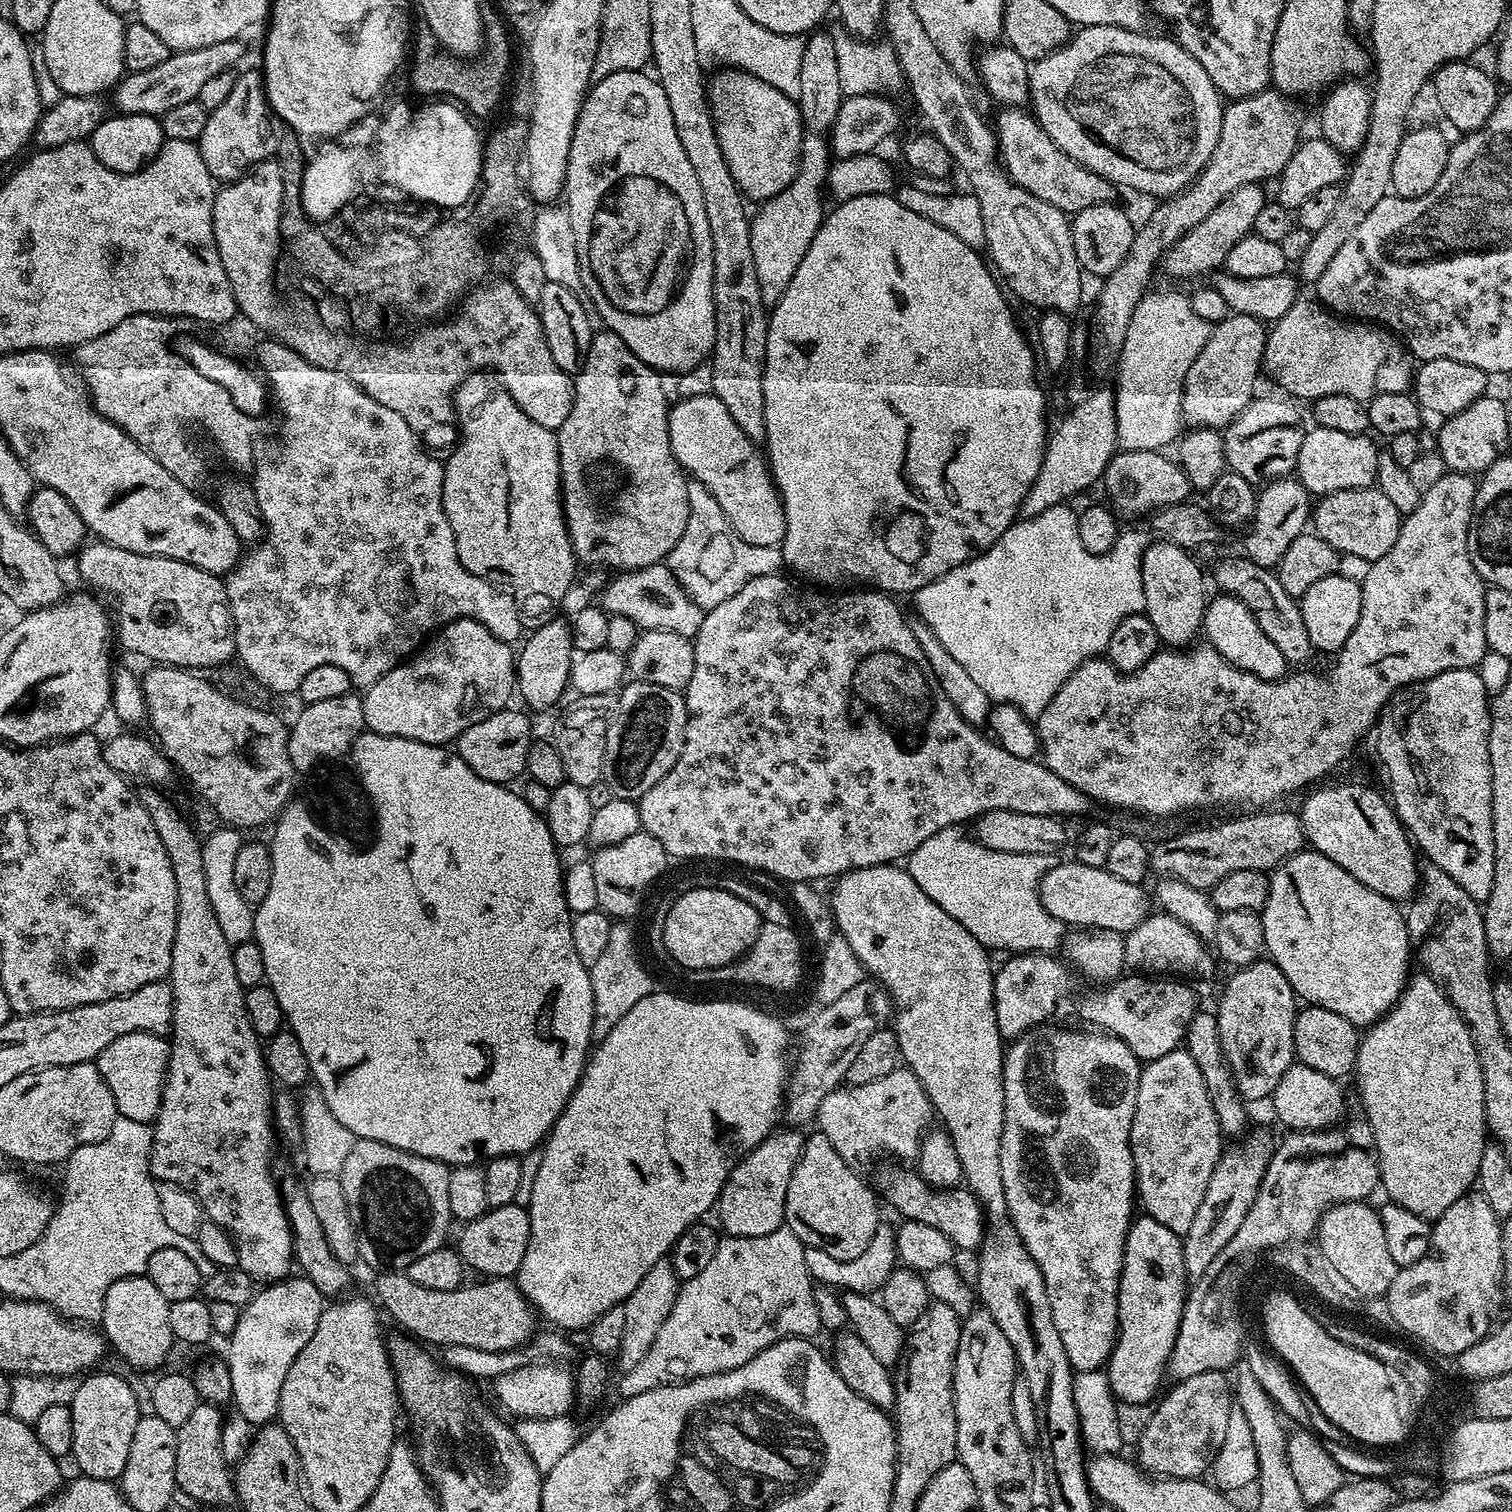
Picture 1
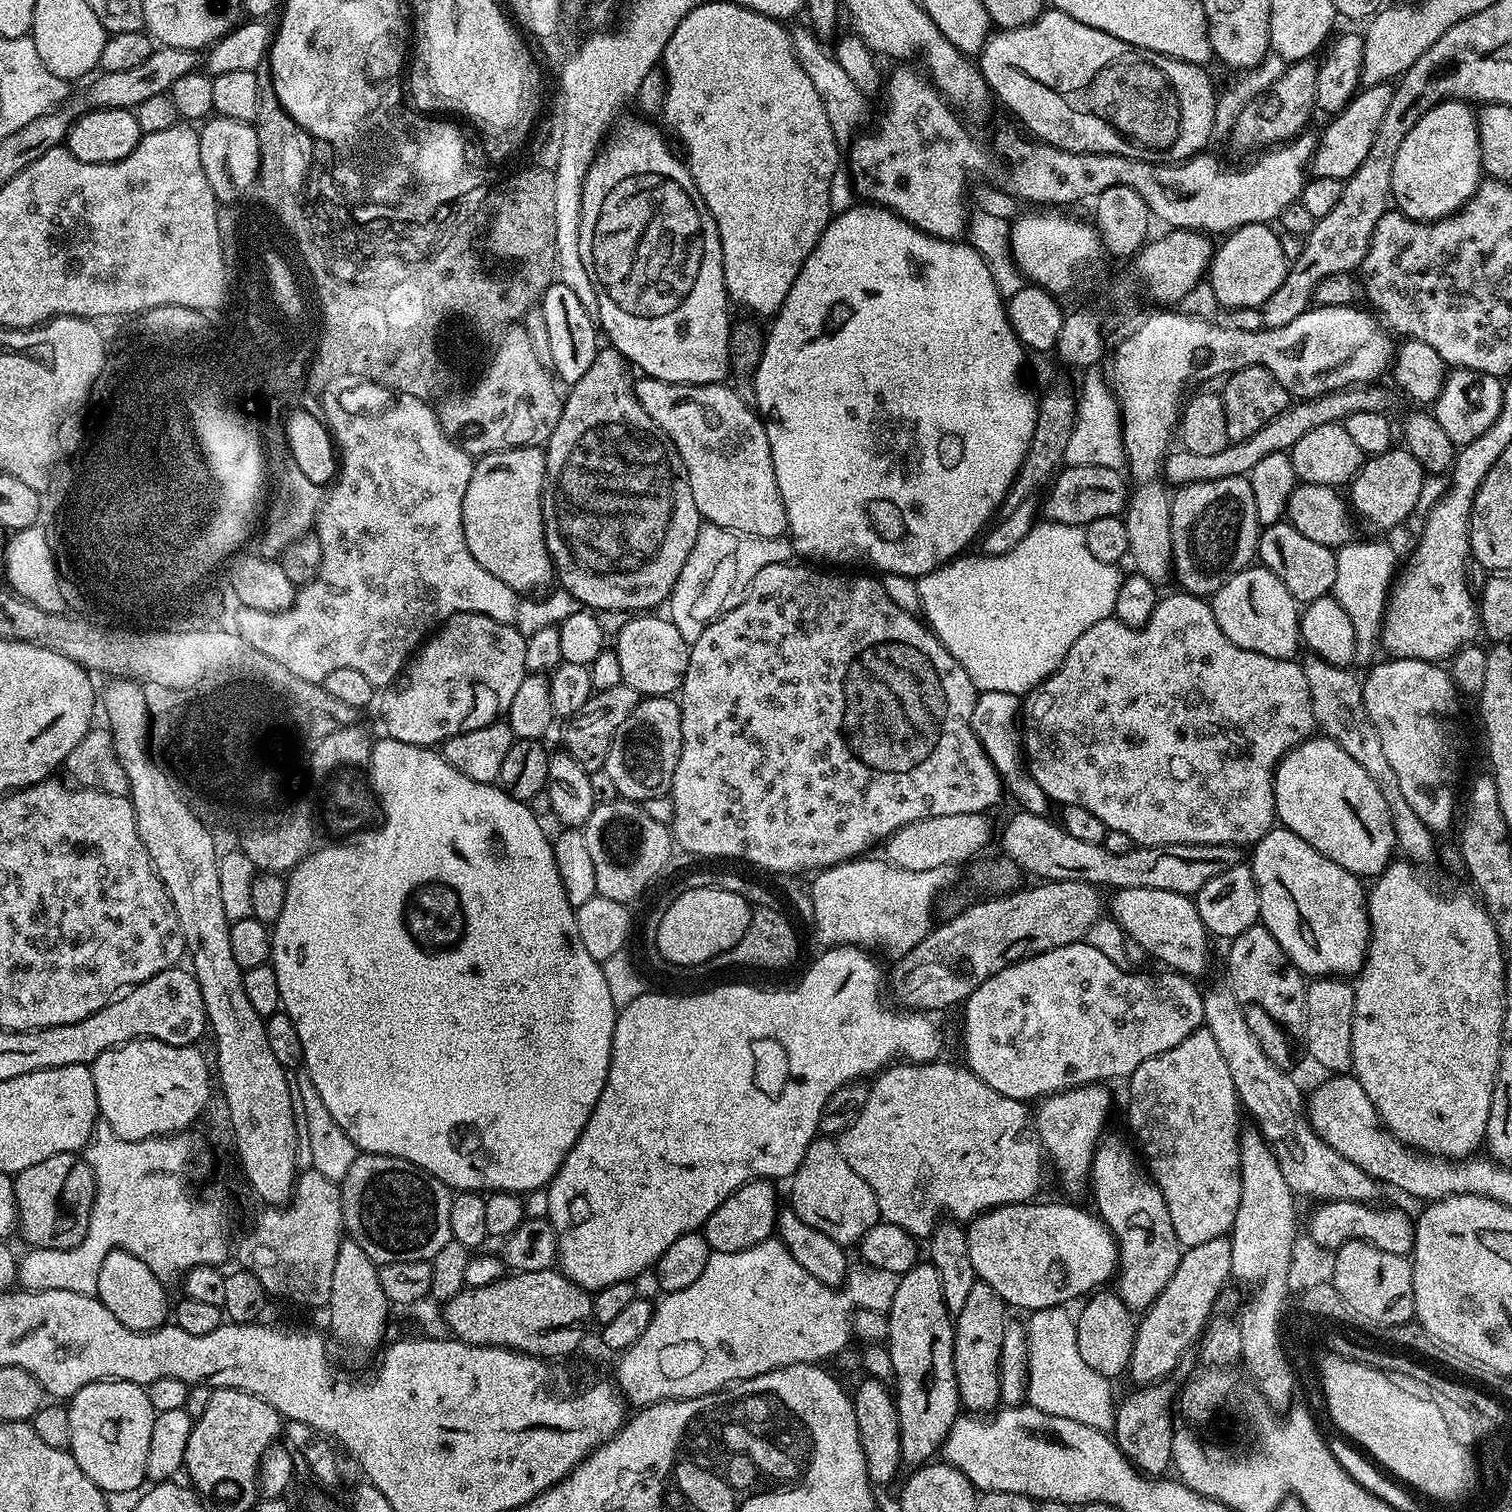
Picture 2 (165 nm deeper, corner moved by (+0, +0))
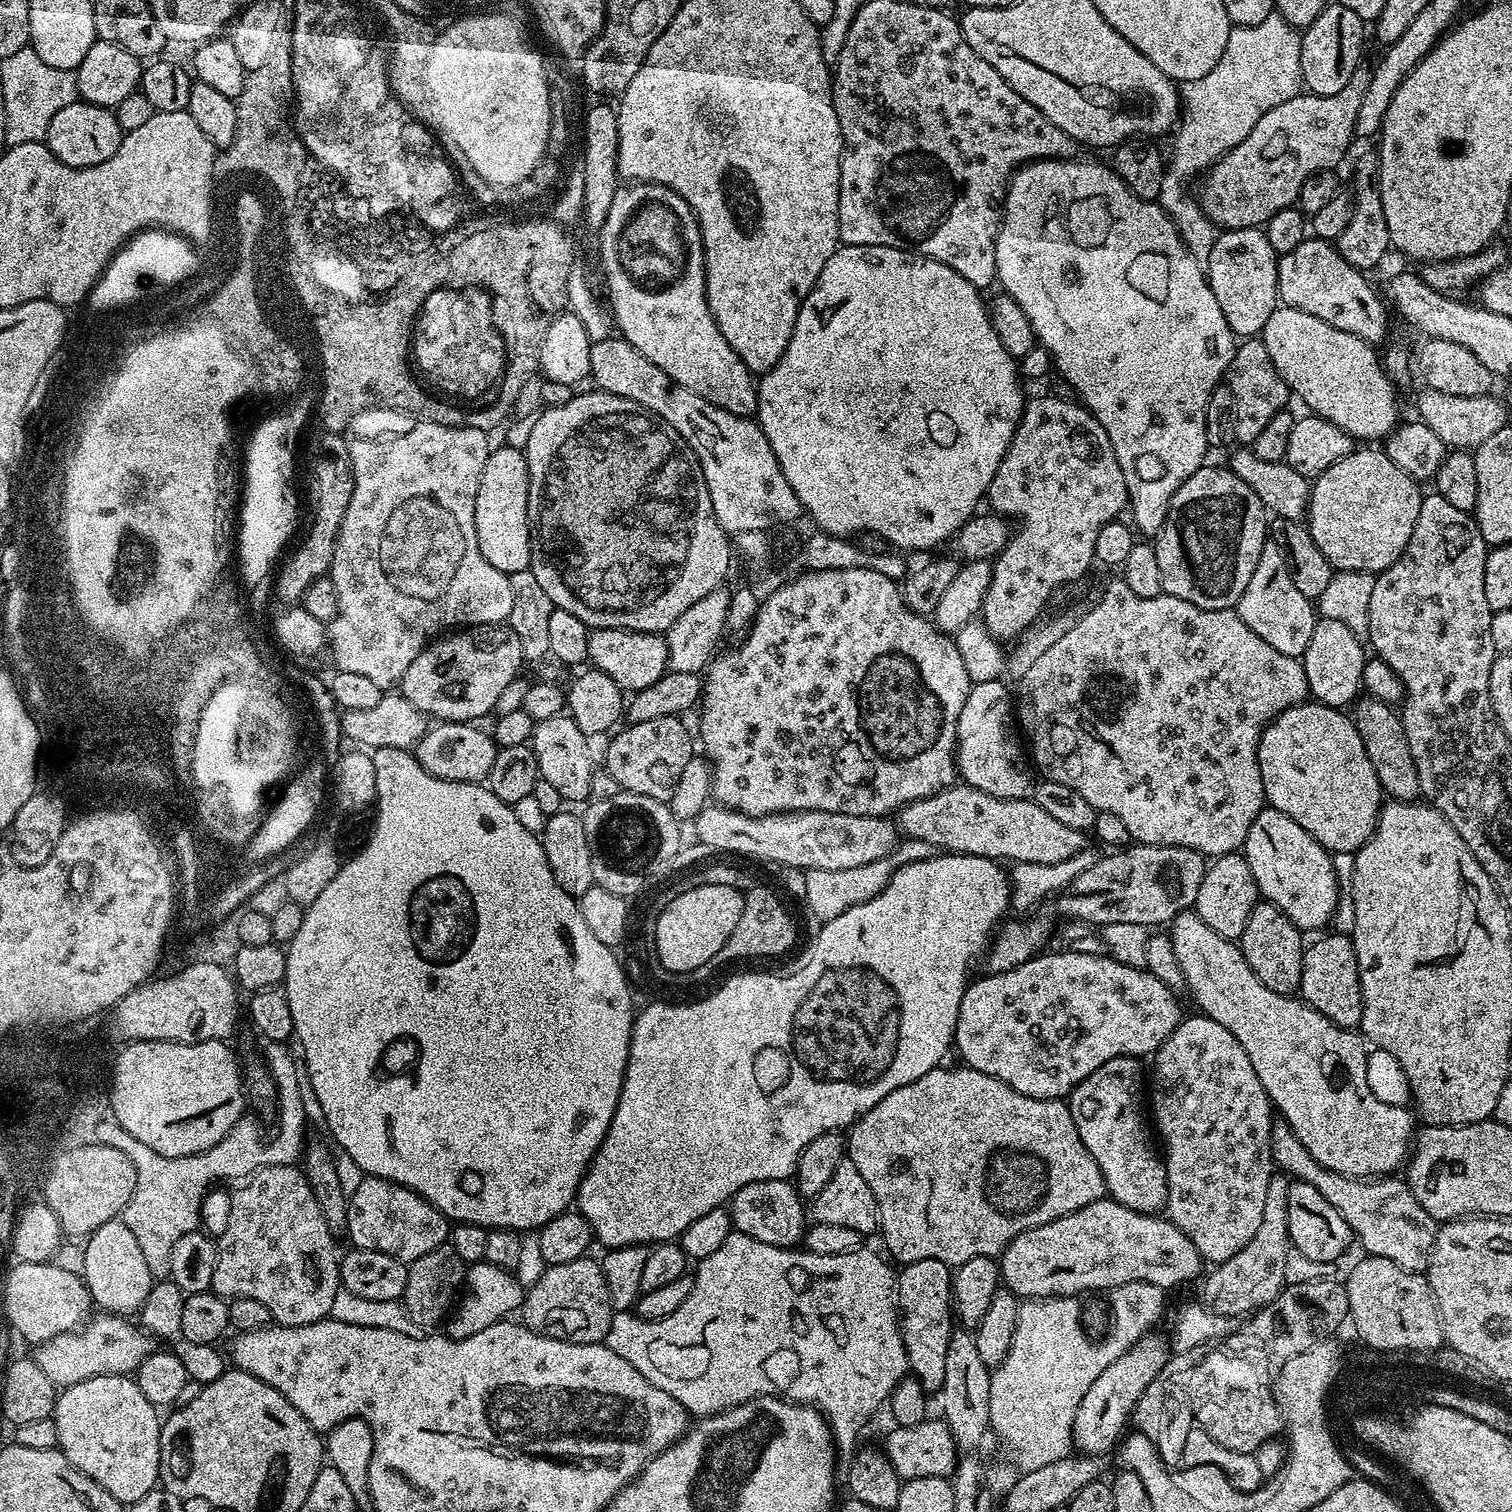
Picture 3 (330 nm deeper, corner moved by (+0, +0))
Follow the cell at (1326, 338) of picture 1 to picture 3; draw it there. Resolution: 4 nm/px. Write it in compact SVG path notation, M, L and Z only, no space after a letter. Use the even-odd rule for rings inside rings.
M1073 158L1070 160L1033 160L1032 163L1025 164L1023 168L1016 169L1004 197L1000 233L996 236L996 278L999 287L1007 292L1010 298L1014 298L1014 302L1018 302L1018 306L1022 308L1023 313L1026 314L1026 318L1030 318L1030 326L1034 330L1039 347L1045 348L1047 352L1052 355L1055 371L1057 373L1060 371L1061 378L1077 392L1075 395L1079 397L1084 407L1091 412L1093 418L1095 418L1095 420L1106 430L1106 434L1114 446L1114 454L1118 458L1118 466L1122 466L1122 478L1126 478L1126 486L1128 487L1128 508L1130 509L1130 513L1132 512L1133 520L1131 520L1131 523L1134 525L1135 531L1139 533L1141 537L1152 538L1155 537L1156 533L1159 532L1162 525L1166 522L1168 507L1174 498L1174 494L1178 490L1178 486L1182 486L1182 482L1186 482L1186 478L1190 478L1190 474L1194 474L1199 468L1205 467L1206 460L1204 460L1204 455L1206 455L1207 452L1210 452L1210 445L1206 438L1206 410L1208 409L1208 399L1210 398L1212 391L1214 391L1221 381L1225 379L1230 362L1236 353L1238 338L1230 330L1226 318L1222 318L1222 306L1218 306L1218 298L1214 298L1214 290L1210 290L1208 278L1205 269L1202 267L1201 261L1194 254L1190 254L1190 250L1184 245L1184 240L1180 237L1180 231L1176 229L1174 222L1164 213L1164 209L1160 207L1159 203L1155 200L1143 200L1134 195L1134 193L1126 186L1126 182L1122 182L1120 175L1109 167L1107 163L1104 163L1104 165L1099 164L1096 160L1080 159L1081 158Z

